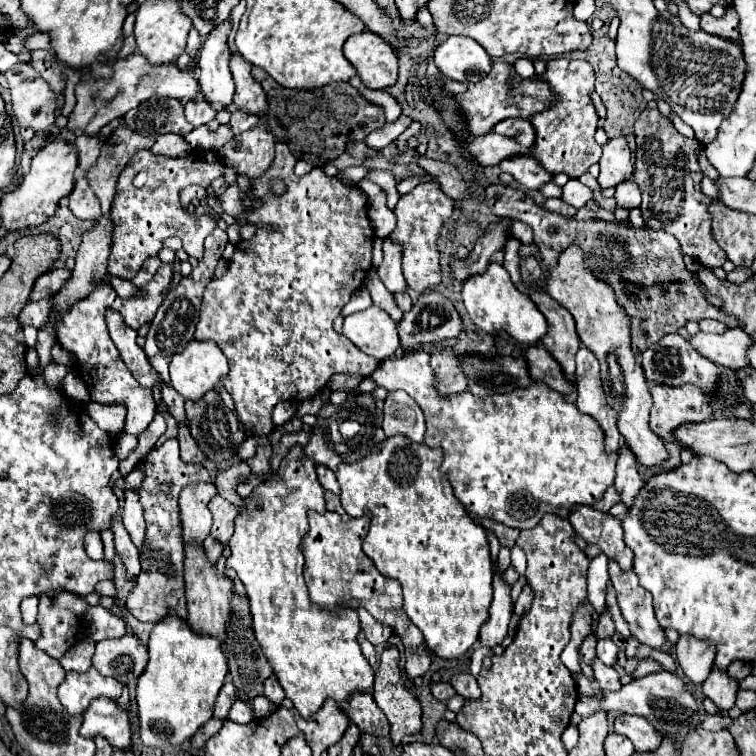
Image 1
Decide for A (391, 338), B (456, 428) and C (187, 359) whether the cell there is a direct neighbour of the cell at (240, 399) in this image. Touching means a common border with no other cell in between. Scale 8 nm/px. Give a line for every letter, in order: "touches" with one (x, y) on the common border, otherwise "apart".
A: touches (359, 348)
B: touches (375, 370)
C: touches (221, 351)

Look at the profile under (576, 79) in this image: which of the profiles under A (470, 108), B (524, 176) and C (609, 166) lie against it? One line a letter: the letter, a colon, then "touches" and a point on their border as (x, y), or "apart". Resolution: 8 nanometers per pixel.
A: touches (553, 93)
B: touches (542, 165)
C: touches (600, 155)

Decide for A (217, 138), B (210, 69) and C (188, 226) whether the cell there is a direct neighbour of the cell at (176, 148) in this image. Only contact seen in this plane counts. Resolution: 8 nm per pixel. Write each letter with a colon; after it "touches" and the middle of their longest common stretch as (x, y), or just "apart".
A: touches (186, 141)
B: apart
C: touches (169, 156)

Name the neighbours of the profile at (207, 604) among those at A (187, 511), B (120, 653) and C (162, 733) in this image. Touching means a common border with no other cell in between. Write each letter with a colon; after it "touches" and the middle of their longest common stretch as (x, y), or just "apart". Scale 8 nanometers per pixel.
A: touches (194, 541)
B: apart
C: touches (202, 634)

